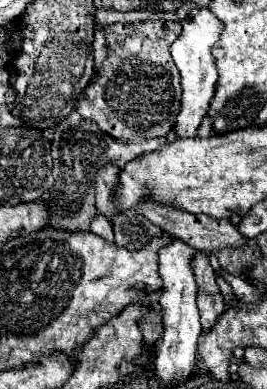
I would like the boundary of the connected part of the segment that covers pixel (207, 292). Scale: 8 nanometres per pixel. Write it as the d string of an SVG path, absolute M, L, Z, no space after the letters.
M204 252L194 256L192 262L196 282L198 282L198 308L200 308L200 320L202 330L210 332L212 324L218 320L220 314L224 314L224 298L216 284L216 274L208 262L208 256Z

